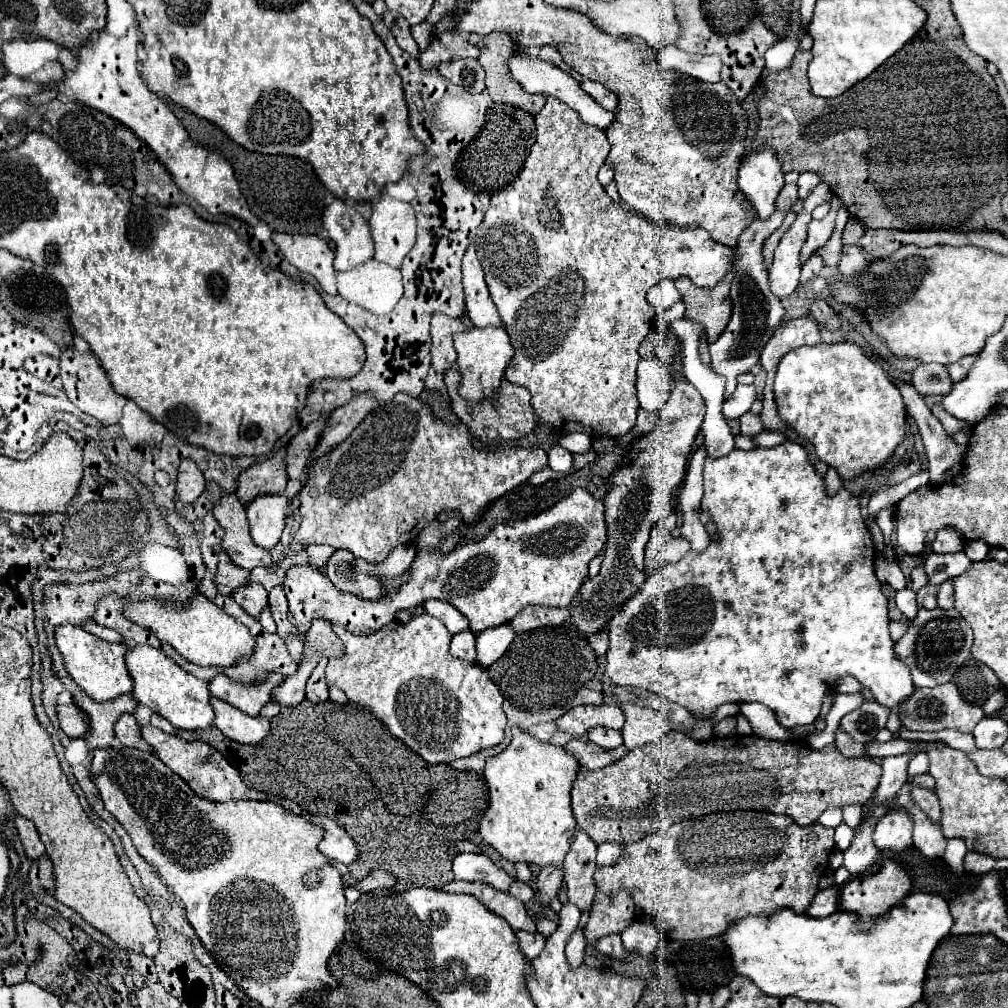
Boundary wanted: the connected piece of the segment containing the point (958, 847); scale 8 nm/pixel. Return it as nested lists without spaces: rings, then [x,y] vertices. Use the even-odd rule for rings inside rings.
[[[951,838],[947,842],[947,848],[945,848],[945,862],[949,864],[949,868],[955,872],[955,874],[961,874],[963,872],[963,856],[965,856],[967,848],[965,848],[965,842],[961,838]]]

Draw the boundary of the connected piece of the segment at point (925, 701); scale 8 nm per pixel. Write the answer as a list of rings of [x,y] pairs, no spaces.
[[[941,684],[935,688],[917,688],[913,692],[913,698],[901,706],[901,722],[907,730],[923,730],[923,732],[939,732],[945,728],[953,728],[959,732],[971,732],[973,726],[985,718],[983,708],[979,706],[967,706],[965,700],[959,696],[957,686]]]

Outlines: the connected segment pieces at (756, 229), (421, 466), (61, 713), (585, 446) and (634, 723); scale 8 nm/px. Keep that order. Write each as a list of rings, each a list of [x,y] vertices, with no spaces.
[[[795,182],[785,184],[781,189],[781,194],[779,194],[779,200],[777,200],[777,214],[773,214],[773,218],[769,218],[769,222],[761,222],[759,218],[755,218],[741,232],[739,242],[733,250],[735,260],[733,260],[733,280],[731,280],[730,287],[733,316],[731,316],[725,332],[719,336],[719,340],[709,346],[713,370],[719,370],[719,374],[723,374],[727,378],[725,400],[737,388],[737,374],[749,372],[759,362],[759,354],[761,354],[765,342],[771,338],[773,330],[777,330],[777,326],[783,320],[785,310],[783,310],[781,302],[777,300],[777,296],[769,290],[769,280],[767,280],[767,270],[765,270],[765,264],[763,264],[761,250],[763,250],[765,240],[781,226],[785,214],[791,210],[791,206],[796,200],[797,184]]]
[[[395,394],[391,402],[369,412],[345,442],[313,462],[309,482],[299,492],[301,530],[297,530],[291,550],[299,552],[314,543],[329,545],[336,550],[349,550],[355,558],[363,558],[369,564],[379,564],[395,546],[413,544],[419,532],[429,526],[437,514],[457,510],[463,520],[473,520],[489,502],[547,466],[547,452],[541,448],[501,448],[497,452],[481,452],[473,448],[471,440],[473,436],[465,426],[443,424],[421,400],[409,398],[407,394]]]
[[[71,704],[71,706],[57,706],[57,718],[59,718],[61,730],[63,730],[69,738],[85,736],[85,730],[89,728],[89,726],[81,720],[79,708],[77,708],[75,704]]]
[[[573,432],[573,434],[565,434],[559,438],[559,444],[563,448],[567,448],[569,452],[573,454],[579,454],[579,452],[585,452],[591,448],[591,438],[581,434],[581,432]]]
[[[623,704],[621,708],[625,712],[625,726],[621,734],[627,750],[645,744],[657,744],[671,730],[671,722],[653,708],[641,708],[635,704]]]

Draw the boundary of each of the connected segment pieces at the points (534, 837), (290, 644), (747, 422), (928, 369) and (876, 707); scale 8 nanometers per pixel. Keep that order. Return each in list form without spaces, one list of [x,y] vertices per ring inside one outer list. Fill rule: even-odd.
[[[513,728],[511,734],[511,744],[497,756],[489,758],[483,770],[489,790],[489,806],[479,820],[479,834],[497,850],[501,858],[509,862],[527,862],[539,868],[553,864],[555,868],[563,868],[563,860],[569,852],[571,836],[577,826],[571,814],[571,786],[577,776],[579,764],[561,746],[543,744],[519,728]]]
[[[289,636],[289,638],[285,640],[285,644],[287,644],[287,648],[289,648],[291,658],[293,658],[297,664],[301,664],[301,660],[303,660],[303,644],[301,644],[297,638],[293,638],[293,636]]]
[[[743,414],[741,418],[741,434],[745,434],[745,436],[757,436],[759,432],[763,432],[763,430],[767,430],[765,426],[763,426],[763,422],[761,422],[761,418],[759,416],[755,416],[755,414]]]
[[[919,364],[911,374],[911,382],[921,396],[929,396],[929,394],[941,396],[953,388],[947,368],[937,364]]]
[[[863,702],[853,712],[847,712],[841,720],[841,726],[851,734],[853,740],[865,744],[875,738],[875,734],[885,728],[887,710],[877,702]]]

